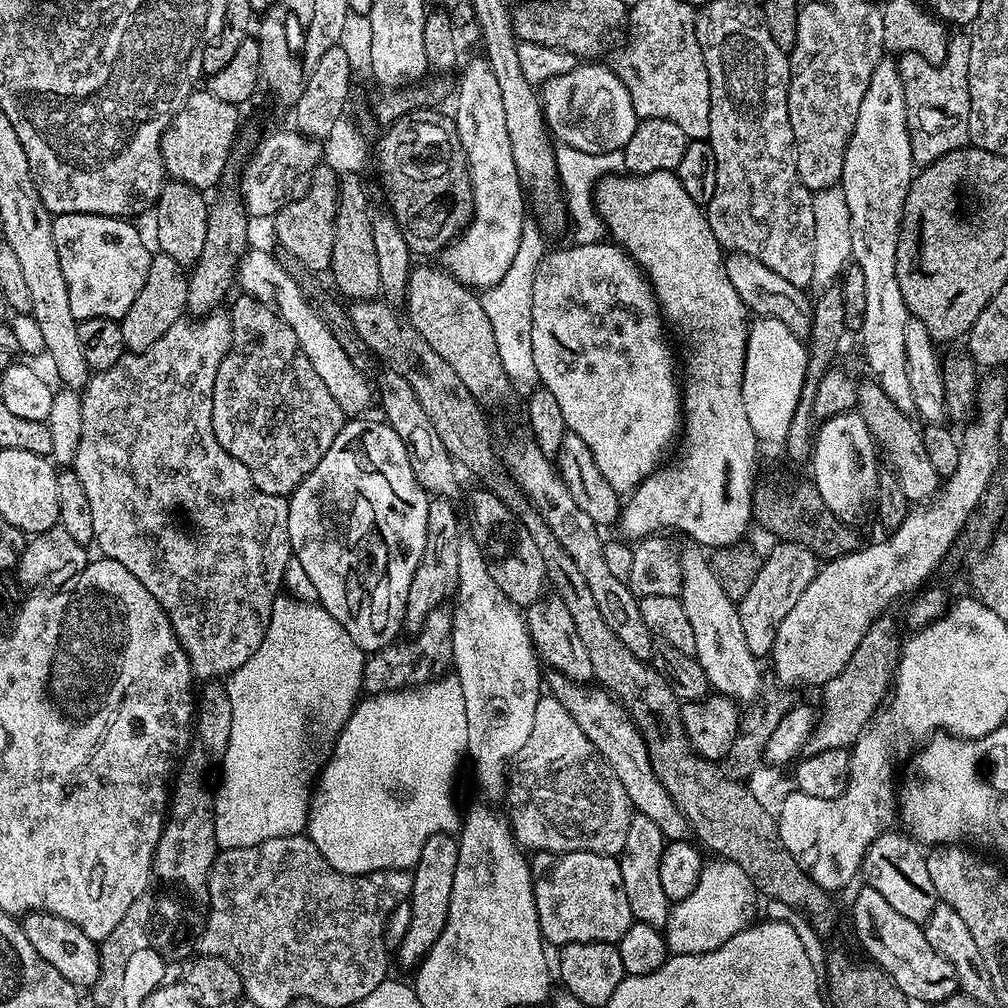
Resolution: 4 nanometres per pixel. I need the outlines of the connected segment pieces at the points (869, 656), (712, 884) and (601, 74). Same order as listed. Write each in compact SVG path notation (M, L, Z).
M885 614L873 622L870 630L866 630L866 638L858 642L858 650L850 654L850 662L846 662L835 678L823 686L824 705L819 705L816 725L806 745L809 753L851 749L856 739L868 729L873 716L880 711L892 687L902 647L902 635L890 617Z
M709 859L698 878L698 886L694 886L693 892L686 898L675 901L669 907L668 921L662 929L669 953L681 956L718 950L722 942L730 942L734 934L753 923L756 900L756 888L742 866L729 860Z
M580 62L570 74L547 80L542 86L542 105L548 132L560 144L591 156L619 153L630 142L638 123L630 90L604 62Z

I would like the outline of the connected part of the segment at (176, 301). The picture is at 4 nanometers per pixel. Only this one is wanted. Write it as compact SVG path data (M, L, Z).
M157 251L150 262L146 282L138 290L138 298L130 305L130 310L119 320L122 326L122 338L129 352L145 352L170 330L185 315L188 307L188 276L185 265L178 263L170 254Z

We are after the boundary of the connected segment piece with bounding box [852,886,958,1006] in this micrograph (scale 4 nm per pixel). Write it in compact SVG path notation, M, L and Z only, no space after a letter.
M867 886L861 889L852 900L852 928L856 931L857 942L864 947L863 955L882 969L895 982L898 990L902 990L902 994L908 996L909 1001L916 1003L917 1000L920 1004L939 1006L946 998L957 995L958 978L954 974L954 966L950 966L950 962L946 962L946 958L942 958L938 950L933 950L930 942L926 942L923 927L910 922L910 918L906 918L903 914L898 914L898 910L894 910L894 906L890 906L890 902L886 902L886 898L878 894L878 890Z

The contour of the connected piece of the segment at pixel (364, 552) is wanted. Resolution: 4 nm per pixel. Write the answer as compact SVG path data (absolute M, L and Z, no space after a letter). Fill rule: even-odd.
M349 419L338 438L334 438L330 450L326 450L322 462L292 491L288 500L288 533L294 555L317 590L320 607L348 631L359 648L371 654L397 639L400 616L396 612L388 613L384 604L371 608L368 603L372 596L407 593L426 546L430 496L414 478L414 470L410 470L410 458L406 446L402 446L402 438L394 434L387 422L379 424L368 419Z

